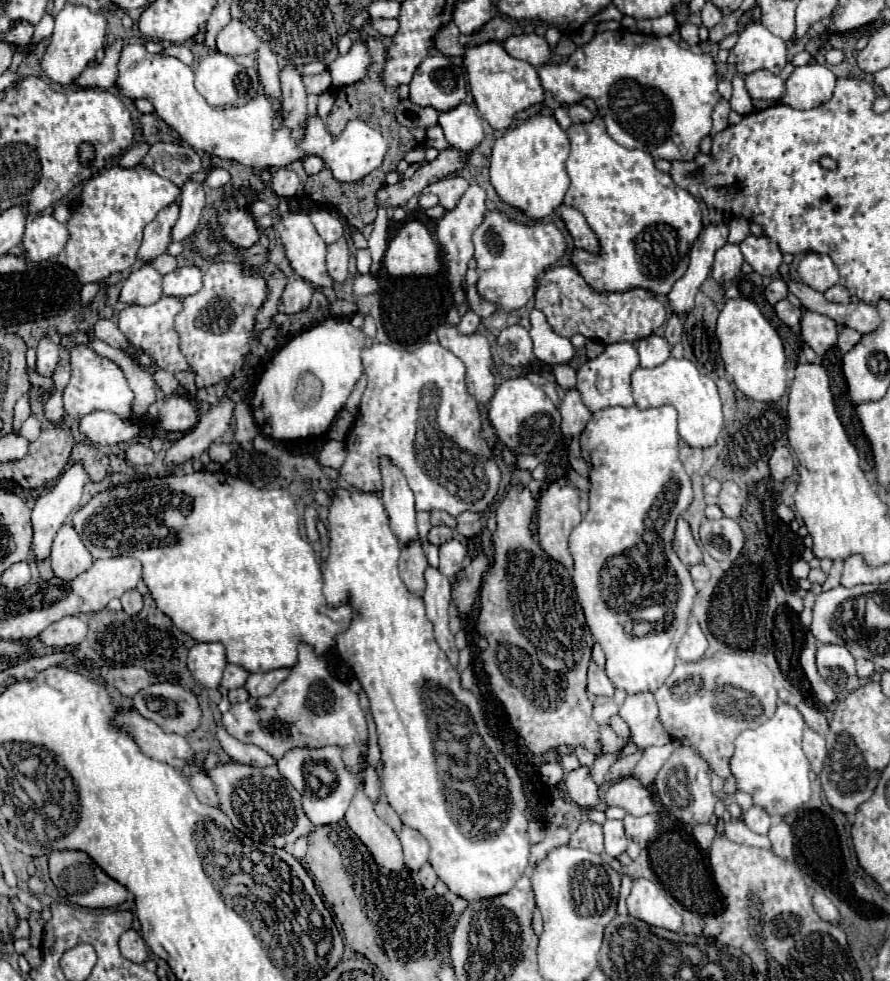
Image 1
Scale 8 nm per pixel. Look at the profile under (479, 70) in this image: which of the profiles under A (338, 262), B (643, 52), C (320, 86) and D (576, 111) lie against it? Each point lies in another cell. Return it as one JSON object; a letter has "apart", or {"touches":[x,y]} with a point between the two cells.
{"A":"apart","B":{"touches":[542,86]},"C":"apart","D":"apart"}

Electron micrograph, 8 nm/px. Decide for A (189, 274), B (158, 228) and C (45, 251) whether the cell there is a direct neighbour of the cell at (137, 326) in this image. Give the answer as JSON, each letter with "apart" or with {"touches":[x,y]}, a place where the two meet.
{"A":{"touches":[173,296]},"B":"apart","C":"apart"}

